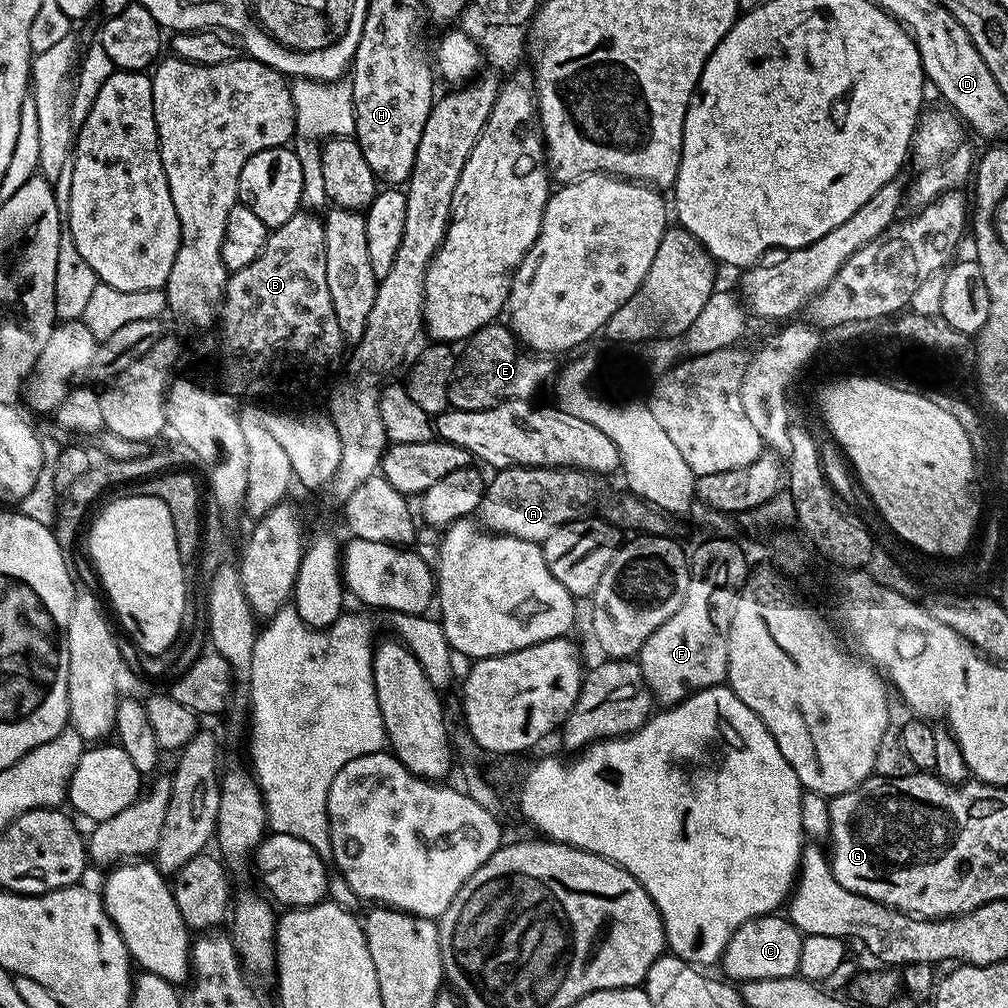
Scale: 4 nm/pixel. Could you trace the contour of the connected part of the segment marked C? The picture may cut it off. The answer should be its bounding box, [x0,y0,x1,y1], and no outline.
[722,914,804,982]

